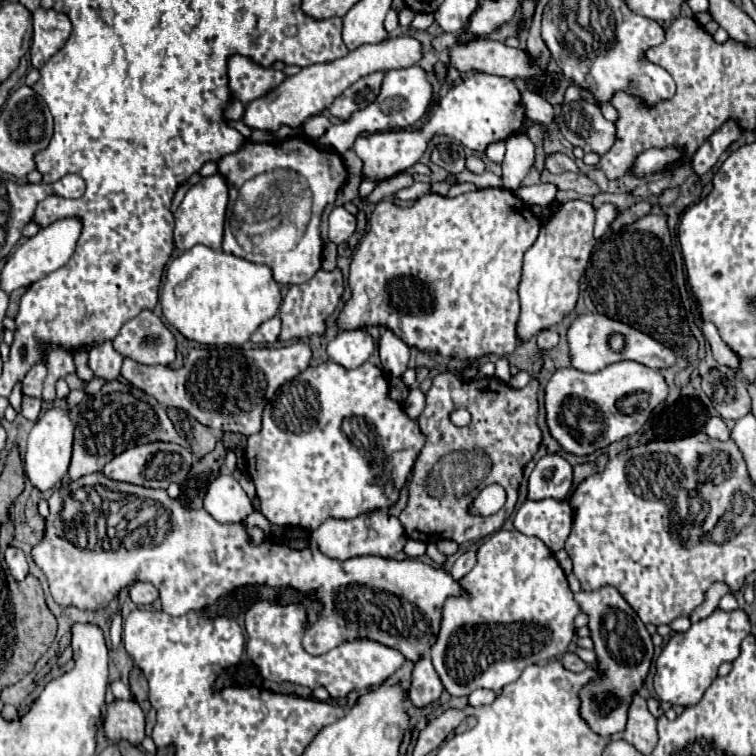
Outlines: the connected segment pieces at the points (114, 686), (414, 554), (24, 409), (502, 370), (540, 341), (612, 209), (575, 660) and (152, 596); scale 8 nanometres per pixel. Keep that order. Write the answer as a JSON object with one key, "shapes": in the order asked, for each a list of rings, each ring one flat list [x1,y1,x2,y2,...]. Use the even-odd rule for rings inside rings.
{"shapes":[[[117,679,117,681,111,681,109,685,111,685,111,691,113,691,115,699,131,698,131,691,129,691,129,686,123,683,121,679]],[[407,539,405,547,403,547,403,553,405,553,407,557,411,557,411,559,417,559,417,557,421,557,421,555,425,553,425,549,427,549,425,543,415,541,415,539]],[[23,395,23,401,21,401,21,415,29,421,35,421,39,417,41,412,41,399,33,397,27,397]],[[497,359,495,361,495,379,501,379,501,383,509,383,511,375,509,375,509,363,507,359]],[[541,331,537,335,537,347,541,351,547,351,547,349,553,349,555,345,559,343,559,335,555,331]],[[603,203,603,205,597,209,597,223,595,223,594,226,594,237,597,237,597,240,610,230,611,223,615,221,615,217,617,217,619,213,621,213,621,211,619,211,613,203]],[[565,653,565,655,561,657,561,665,563,665,565,669,573,671,573,673,579,673,579,671,583,671,583,669,587,667,575,653]],[[137,581,131,589,129,589,129,597,135,605,141,605,141,607,147,607,151,605,157,597,159,597,159,591,151,585,151,583,143,583,143,581]]]}

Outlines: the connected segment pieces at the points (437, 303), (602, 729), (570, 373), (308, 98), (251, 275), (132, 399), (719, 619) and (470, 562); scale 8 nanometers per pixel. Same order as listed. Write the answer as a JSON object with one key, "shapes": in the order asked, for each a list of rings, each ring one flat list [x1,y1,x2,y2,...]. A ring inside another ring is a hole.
{"shapes":[[[477,189,473,193,463,193,455,199,441,197,437,193,427,193,415,201,413,207,399,207,393,201,381,201,377,203,371,219,369,219,369,231,361,239,361,243,355,249,355,255,351,259,349,269,349,289,351,299,343,305,343,309,337,315,337,327,341,331,351,329,365,329,365,327,385,327,393,331,399,339,403,339,409,347,417,347,425,353,437,353,441,357,457,357,461,361,477,361,483,355,497,355,497,357,509,357,517,347,517,319,519,319,519,279,521,279,521,263,525,251,537,241,541,229,541,221,533,215,531,207,523,203,513,191,509,189]],[[603,587,597,591,579,591,575,593,575,603,589,617,589,629,593,639,593,651,597,655,599,673,597,679,591,679,579,691,581,699,581,717,587,725,601,737,609,737,625,729,627,713,633,695,641,689,647,679,651,659,653,659,653,643,647,627,639,619,639,615,625,603,621,593,615,587]],[[619,361,619,363,607,365,605,369,601,369,597,373,583,373,583,371,577,371,573,367,559,369,551,375,549,383,545,385,547,427,549,427,549,433,553,435,553,439,563,447,563,451,573,453,573,455,591,455,597,449,603,449,615,441,625,439,627,435,637,433,645,425,645,421,649,419,651,411,667,397,667,393,669,393,669,387,667,387,663,375,657,369,645,367,645,365,635,363,635,361],[571,395,585,399,585,401,593,401,595,407,603,415,603,423,605,423,603,433,591,441,573,437,573,433,559,423,561,403]],[[389,37,379,45,361,45,359,49,351,51,349,55,333,63,309,65,303,67,297,75,285,77,277,87,273,87,273,91,269,91,269,95,263,95,261,99,255,99,253,103,245,105,243,123,247,127,263,131,277,131,283,125,297,129,305,123,307,117,323,113,323,109,327,109,333,103,333,99,337,99,357,79,375,71,391,71,417,65,419,59,421,59,421,45,413,37]],[[195,245,171,261,161,303,165,319,189,341,201,345,243,345,265,319,277,315,281,291,267,265]],[[109,381,103,389,79,403,75,407,77,427,75,427,75,443,73,457,69,465,69,479,77,481,85,475,99,473,115,455,123,453,129,447,153,443,153,441,169,441,183,447,189,447,187,439,175,431,171,425,165,407,157,403,155,397,147,395,137,387,123,385,119,381]],[[713,611,707,619,693,623,689,631,675,633,665,643,661,657,657,659,657,673,655,673,655,691,661,701,671,705,689,707,701,701,707,687,717,677,717,669,725,661,735,661,739,657,739,645,749,635,751,623,743,611]],[[465,551,465,553,461,553,461,555,457,557,457,561,455,561,453,569,451,569,451,575,453,575,453,577,459,581,461,577,465,577,465,575,467,575,467,573,473,569,475,561,477,561,475,551]]]}

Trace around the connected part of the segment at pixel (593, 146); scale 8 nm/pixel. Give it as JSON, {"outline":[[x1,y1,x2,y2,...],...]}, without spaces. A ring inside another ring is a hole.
{"outline":[[585,99,565,103,557,115,557,125,561,135,585,153,595,151,603,155,615,143,615,125,601,115,601,107,597,103,589,103]]}

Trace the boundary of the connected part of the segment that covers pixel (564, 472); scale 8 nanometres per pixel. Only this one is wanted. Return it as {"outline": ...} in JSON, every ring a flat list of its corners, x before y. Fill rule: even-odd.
{"outline":[[547,455,537,461,531,477,527,499,565,499,573,481,573,467,559,455]]}

